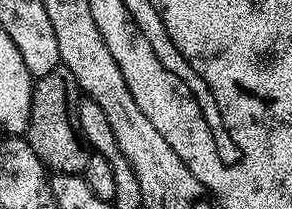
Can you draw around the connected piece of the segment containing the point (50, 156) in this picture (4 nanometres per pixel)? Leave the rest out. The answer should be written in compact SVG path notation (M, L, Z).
M59 66L52 70L52 74L37 77L32 94L30 121L24 139L32 146L36 158L40 158L40 162L45 164L51 173L63 172L77 176L85 173L88 166L92 149L80 130L79 99L80 89L76 78L72 78L72 70Z

